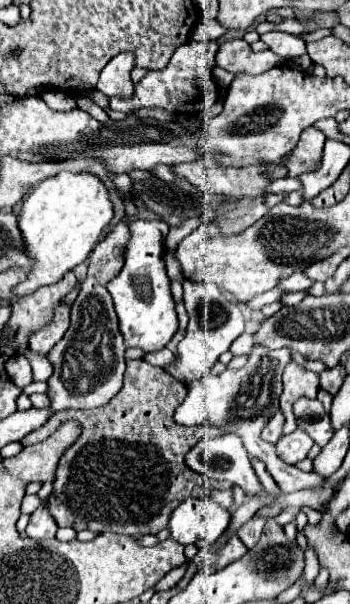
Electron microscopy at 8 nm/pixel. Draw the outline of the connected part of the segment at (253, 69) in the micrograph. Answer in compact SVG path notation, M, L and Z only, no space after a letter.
M243 39L231 40L221 44L215 60L217 66L233 74L258 75L269 70L269 68L273 68L273 66L283 64L283 60L277 54L273 54L271 50L255 54Z

